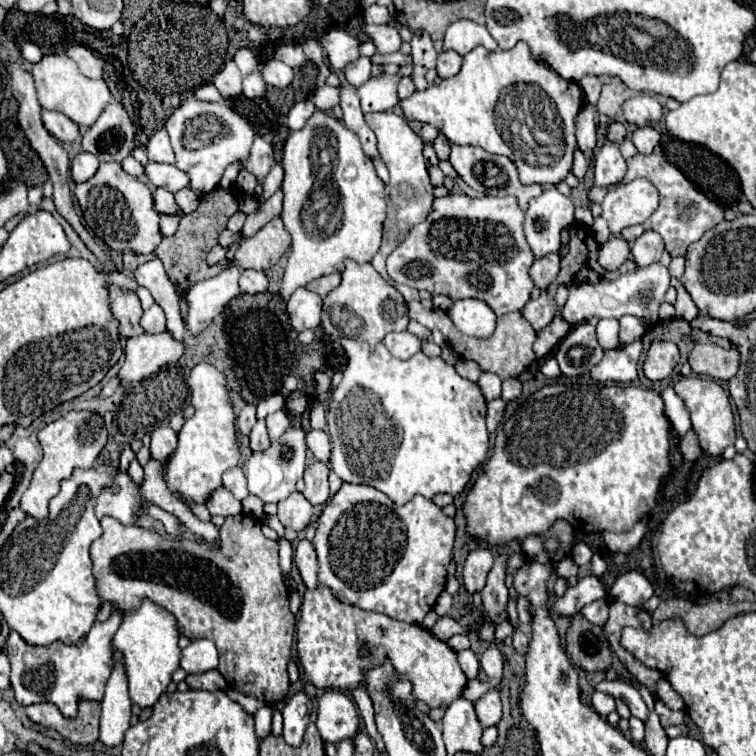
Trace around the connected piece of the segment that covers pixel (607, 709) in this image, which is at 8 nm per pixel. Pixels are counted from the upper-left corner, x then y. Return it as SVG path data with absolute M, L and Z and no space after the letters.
M594 692L592 694L592 706L600 716L608 716L616 706L614 706L614 698L606 692Z

